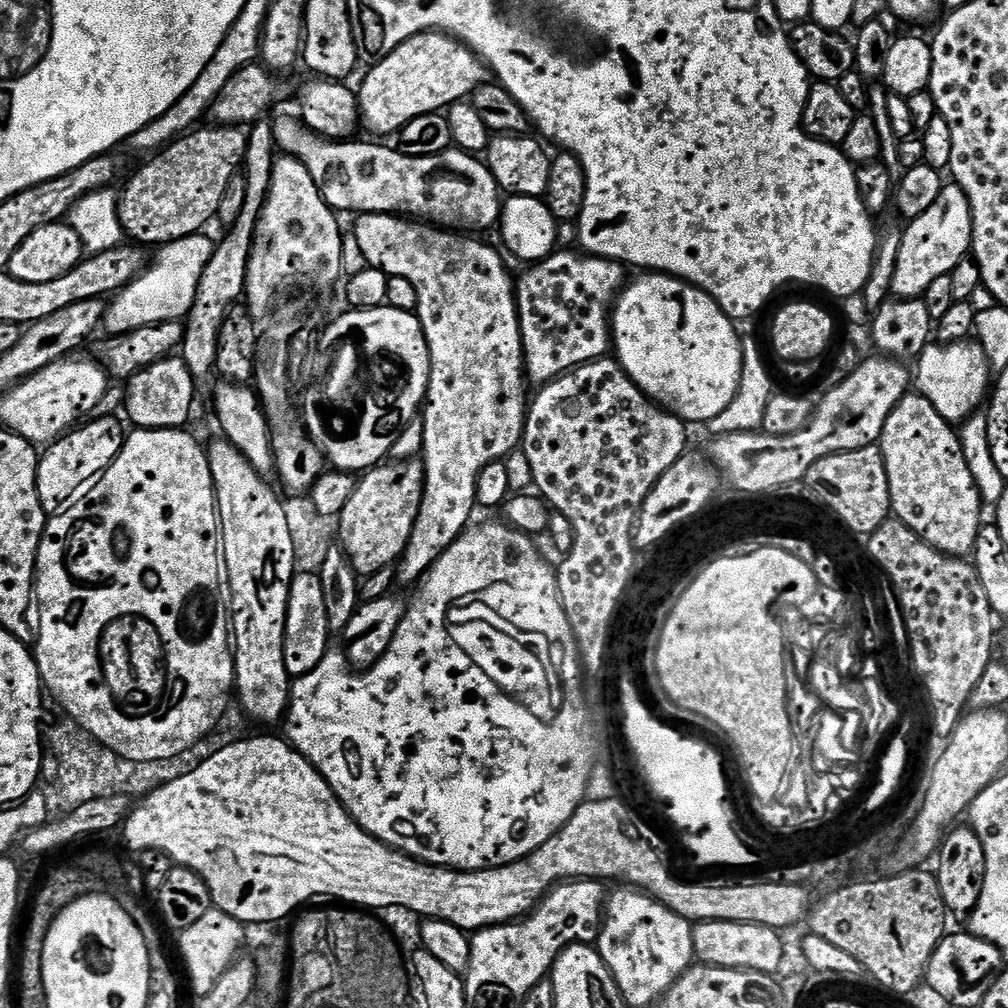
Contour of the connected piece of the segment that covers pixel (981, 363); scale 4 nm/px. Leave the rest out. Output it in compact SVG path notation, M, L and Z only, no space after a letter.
M976 340L960 341L954 344L929 343L924 348L914 370L917 393L927 398L938 414L951 424L967 420L983 405L992 380L992 369L987 356Z

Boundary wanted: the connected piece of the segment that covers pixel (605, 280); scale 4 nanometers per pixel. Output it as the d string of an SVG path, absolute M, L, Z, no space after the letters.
M561 250L553 251L551 256L547 256L545 260L533 263L529 272L524 272L515 281L514 287L516 290L516 309L518 310L518 318L520 319L520 333L522 334L522 346L524 347L524 370L527 379L533 385L543 386L549 384L552 380L556 380L565 372L571 372L574 368L580 368L583 364L590 364L593 360L599 360L607 357L612 344L612 333L610 331L610 313L615 305L617 296L620 295L625 287L626 279L624 280L625 265L618 260L603 260L601 256L589 256L576 252L560 252Z

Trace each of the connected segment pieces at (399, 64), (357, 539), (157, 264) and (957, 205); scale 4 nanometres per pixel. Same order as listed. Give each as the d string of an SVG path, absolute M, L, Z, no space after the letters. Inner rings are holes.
M434 31L420 32L414 38L402 42L392 53L375 61L369 68L372 69L369 70L368 77L361 82L360 88L358 87L360 118L365 125L368 123L369 130L377 132L380 135L377 137L380 138L399 133L401 128L414 122L414 118L422 118L422 114L443 113L453 104L467 101L476 87L485 83L490 76L484 61L465 44L461 44L455 36L450 36L447 32Z
M420 458L396 460L359 477L350 502L346 502L338 517L338 544L358 577L372 576L383 568L391 569L400 560L418 518L423 490L424 462Z
M197 234L187 236L181 240L171 240L163 245L156 256L156 261L149 263L144 271L136 279L131 280L125 288L121 288L107 301L102 321L103 331L108 331L109 337L121 336L130 330L138 330L142 326L150 326L158 322L170 322L171 320L183 321L194 306L198 294L199 279L210 262L214 249L214 240L204 236L208 234Z
M954 182L945 183L938 198L934 198L934 206L911 217L909 224L912 225L903 229L904 237L892 279L891 295L901 300L923 297L930 282L951 276L954 266L958 266L958 262L969 255L974 239L970 202Z

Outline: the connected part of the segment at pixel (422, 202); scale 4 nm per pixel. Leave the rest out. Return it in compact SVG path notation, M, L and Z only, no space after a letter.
M299 119L275 121L275 147L281 153L298 158L306 166L306 170L310 170L310 178L314 178L314 186L318 186L318 190L322 194L322 198L337 213L352 212L351 214L363 214L366 212L387 212L389 214L399 214L404 218L415 218L420 222L427 222L433 226L439 226L445 230L463 230L465 233L475 233L475 228L488 228L497 223L500 218L500 209L502 207L502 190L496 184L496 179L492 177L492 172L488 169L487 163L483 159L477 158L471 152L462 152L459 148L453 146L447 152L439 152L433 156L407 156L401 152L397 152L395 147L386 145L384 142L376 142L380 144L352 144L356 142L341 142L338 140L325 140L324 137L316 135L308 128L305 128Z

